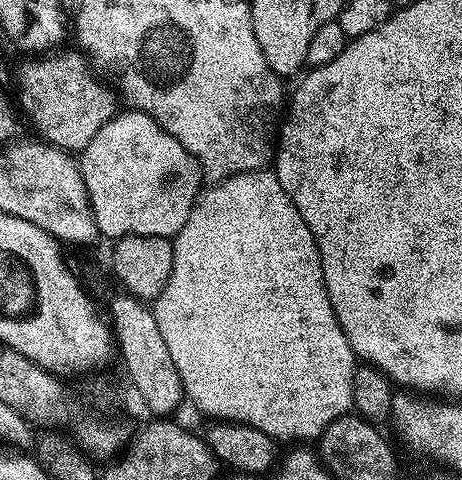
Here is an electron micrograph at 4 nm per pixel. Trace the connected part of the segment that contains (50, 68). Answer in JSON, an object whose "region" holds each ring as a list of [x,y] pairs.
{"region":[[[62,52],[27,60],[30,62],[18,73],[17,100],[21,110],[23,107],[38,128],[37,136],[41,140],[55,145],[57,149],[81,151],[92,143],[92,135],[96,135],[104,123],[112,120],[116,112],[116,99],[81,52]]]}

